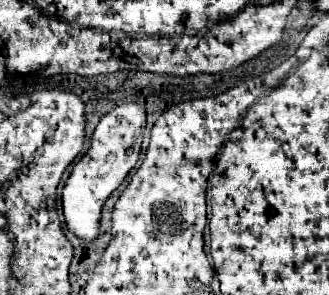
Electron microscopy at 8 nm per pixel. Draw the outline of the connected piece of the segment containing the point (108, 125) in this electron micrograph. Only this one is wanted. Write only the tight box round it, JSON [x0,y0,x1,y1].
[62,104,146,242]

